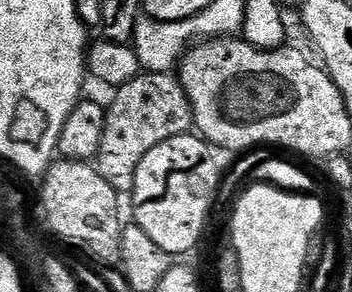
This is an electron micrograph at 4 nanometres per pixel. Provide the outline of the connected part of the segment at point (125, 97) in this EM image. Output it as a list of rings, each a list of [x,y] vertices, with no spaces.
[[[140,73],[136,79],[114,92],[115,100],[106,108],[105,133],[101,133],[101,149],[93,166],[120,193],[135,190],[135,178],[145,153],[157,149],[161,141],[178,135],[188,134],[192,130],[191,105],[187,94],[179,85],[174,74]]]

